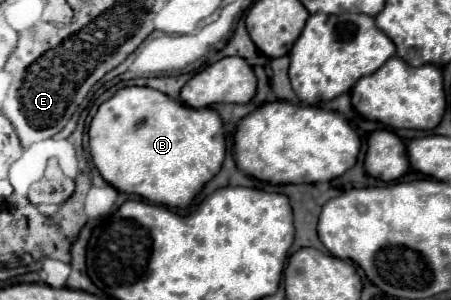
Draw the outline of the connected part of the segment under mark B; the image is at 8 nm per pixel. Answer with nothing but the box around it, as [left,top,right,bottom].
[89,87,225,209]

